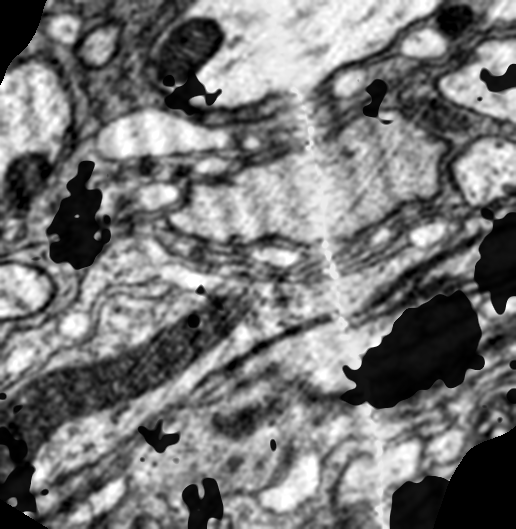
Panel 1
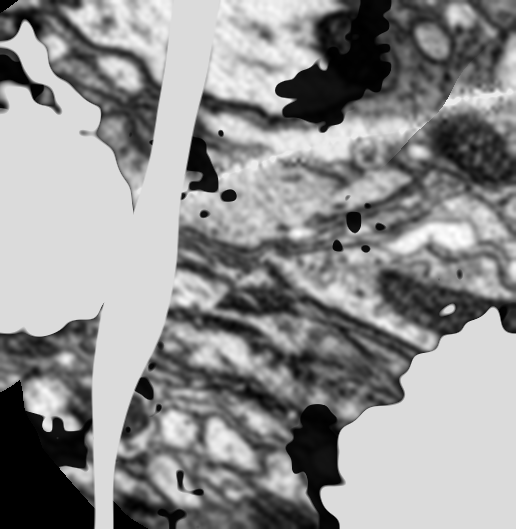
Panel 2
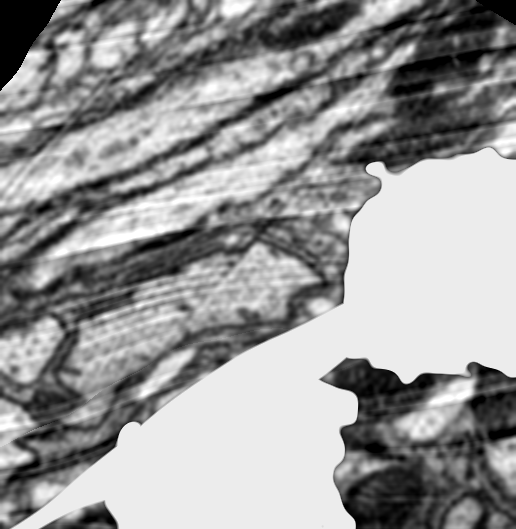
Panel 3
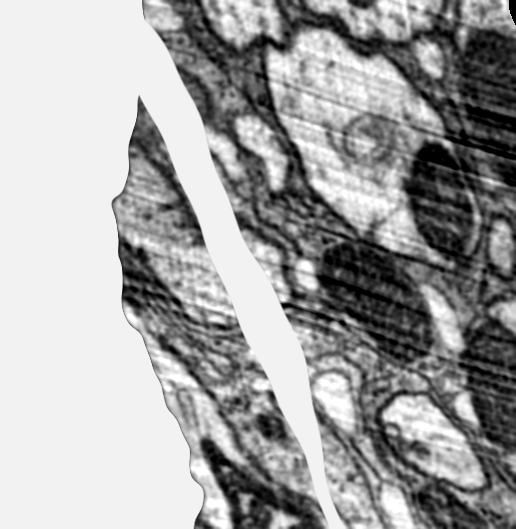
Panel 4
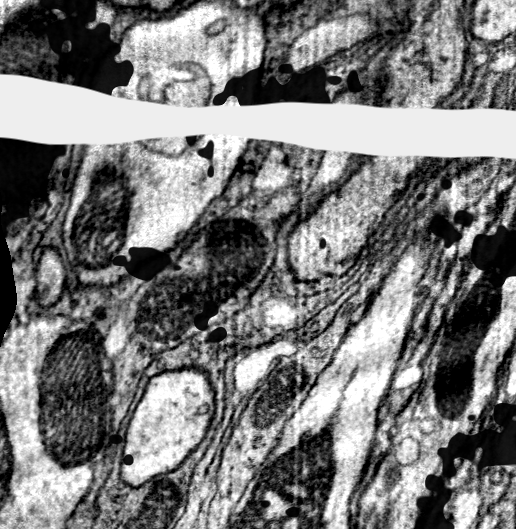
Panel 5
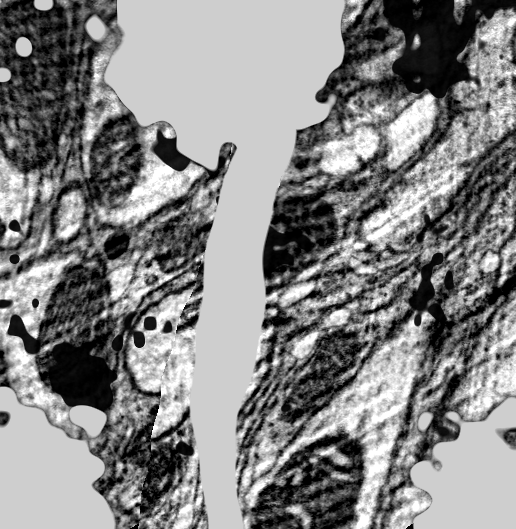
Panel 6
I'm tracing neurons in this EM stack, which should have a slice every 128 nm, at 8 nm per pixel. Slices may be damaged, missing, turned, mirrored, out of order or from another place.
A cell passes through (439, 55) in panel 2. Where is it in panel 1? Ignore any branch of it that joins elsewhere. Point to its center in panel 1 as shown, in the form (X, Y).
(95, 49)

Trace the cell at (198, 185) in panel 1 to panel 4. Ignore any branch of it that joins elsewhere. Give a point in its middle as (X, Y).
(140, 200)

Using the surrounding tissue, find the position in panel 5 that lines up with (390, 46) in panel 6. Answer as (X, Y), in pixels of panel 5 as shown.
(348, 21)

